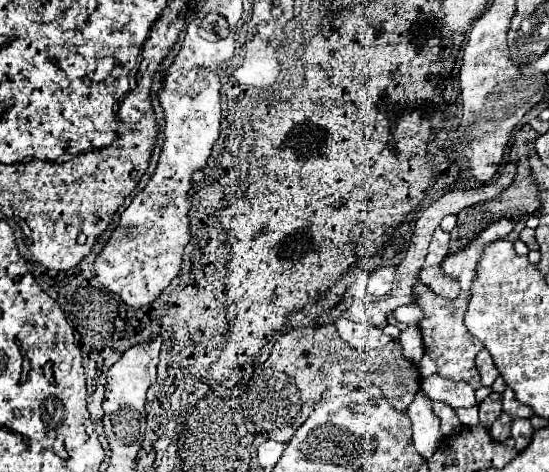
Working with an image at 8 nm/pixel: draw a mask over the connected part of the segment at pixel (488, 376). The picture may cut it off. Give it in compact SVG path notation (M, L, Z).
M483 349L483 351L477 355L475 363L477 363L479 375L481 375L481 383L483 383L485 387L491 387L491 383L493 383L493 381L497 379L497 375L499 375L499 371L495 369L495 363L493 363L489 351Z

